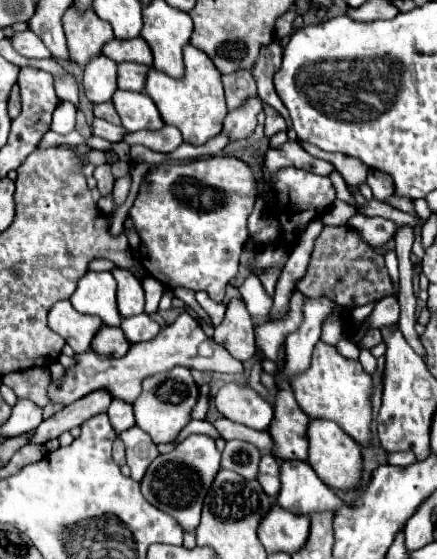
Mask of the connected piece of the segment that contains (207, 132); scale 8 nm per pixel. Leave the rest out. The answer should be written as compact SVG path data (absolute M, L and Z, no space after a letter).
M186 46L184 50L184 64L186 64L186 74L180 80L174 80L154 68L150 68L146 76L146 94L154 100L164 124L176 126L182 132L184 142L200 146L220 134L222 122L228 114L226 108L226 98L224 98L224 88L220 80L220 72L216 70L214 62L194 46Z

